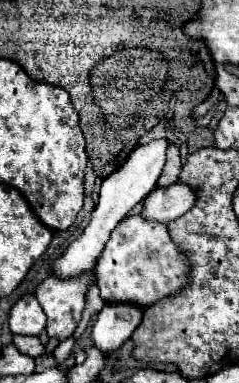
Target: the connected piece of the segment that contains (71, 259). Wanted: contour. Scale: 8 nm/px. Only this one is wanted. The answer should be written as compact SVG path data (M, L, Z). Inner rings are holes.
M159 139L159 141L151 141L149 145L139 145L133 149L133 153L129 155L129 159L125 161L125 165L121 169L117 169L113 175L109 175L103 185L101 185L101 191L99 191L99 201L97 201L97 207L93 211L93 217L91 217L91 223L85 227L83 235L73 241L67 251L55 261L53 265L53 271L59 275L59 277L75 277L83 271L87 271L101 255L101 251L105 249L105 243L109 241L111 237L111 231L117 227L117 223L137 205L141 203L149 191L155 189L157 185L157 179L161 175L161 169L163 169L163 163L165 163L165 149L167 149L169 141L167 139Z

